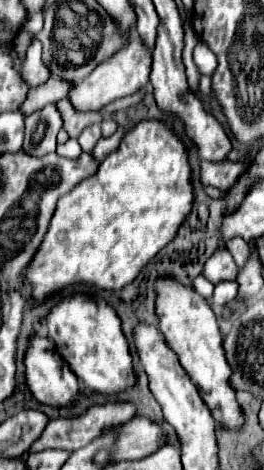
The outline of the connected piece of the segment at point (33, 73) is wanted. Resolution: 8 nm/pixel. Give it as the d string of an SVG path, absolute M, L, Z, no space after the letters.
M33 39L31 47L27 51L27 59L25 59L23 67L21 67L21 75L31 87L45 83L49 79L49 75L51 75L51 71L47 71L47 65L43 63L41 51L43 51L43 45L37 39Z

